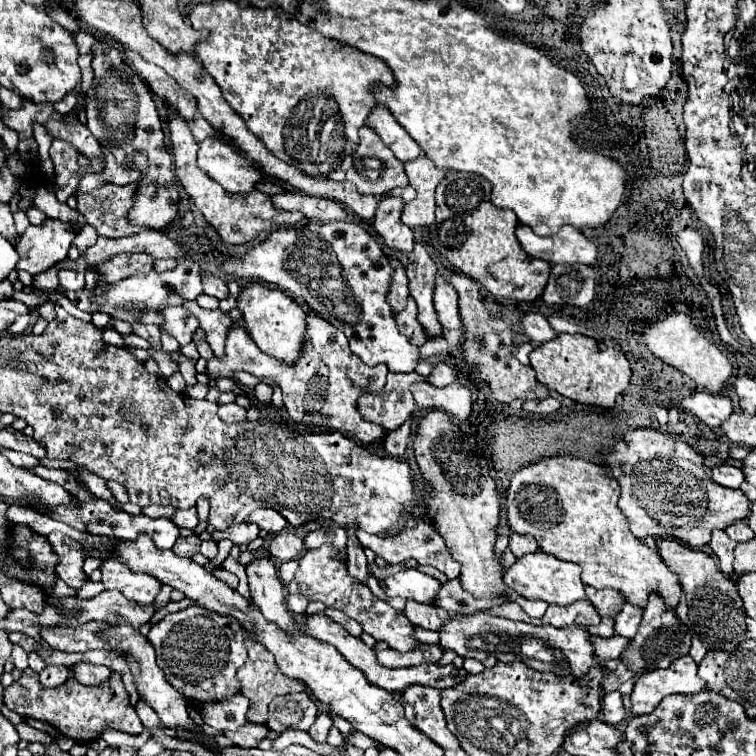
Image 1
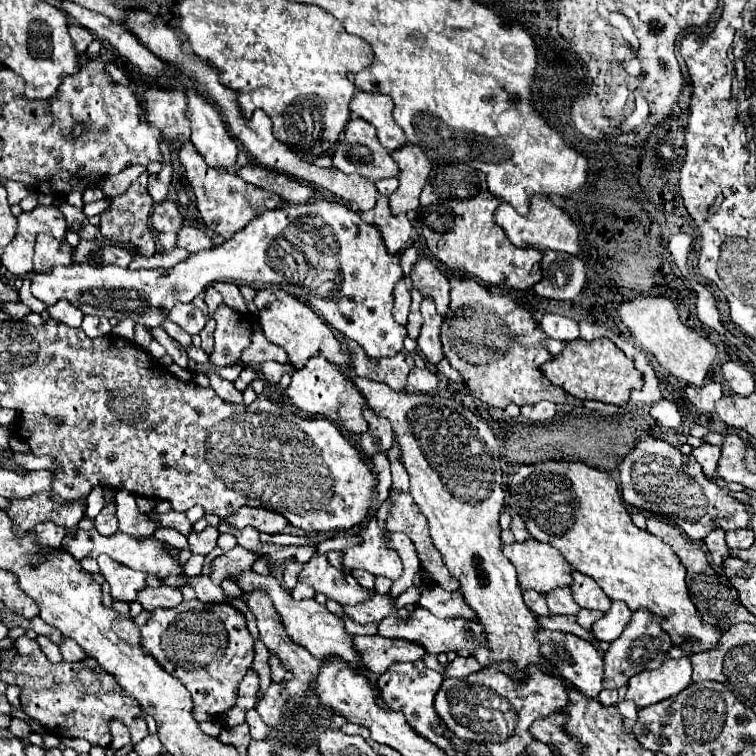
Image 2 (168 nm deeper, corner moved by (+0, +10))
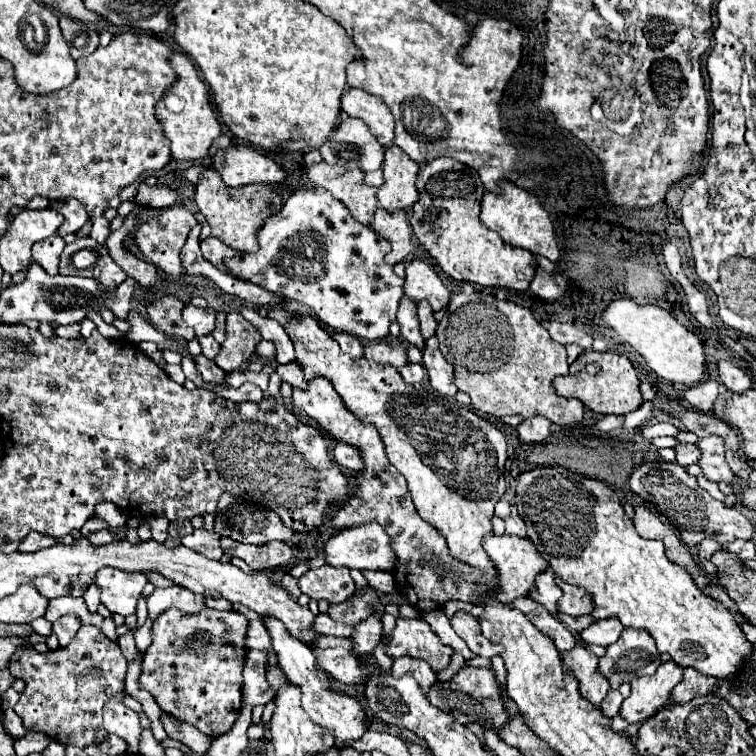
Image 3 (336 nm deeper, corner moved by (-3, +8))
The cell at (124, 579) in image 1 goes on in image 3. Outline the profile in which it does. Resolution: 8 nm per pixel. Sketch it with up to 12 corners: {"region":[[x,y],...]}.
{"region":[[97,570],[101,602],[109,612],[135,614],[145,574]]}

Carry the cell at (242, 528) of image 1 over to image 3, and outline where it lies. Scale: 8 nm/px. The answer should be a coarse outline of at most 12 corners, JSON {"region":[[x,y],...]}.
{"region":[[221,538],[229,556],[253,570],[286,565],[292,550],[285,542],[243,544]]}

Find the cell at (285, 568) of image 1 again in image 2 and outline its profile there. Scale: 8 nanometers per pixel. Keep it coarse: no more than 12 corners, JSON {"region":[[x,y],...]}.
{"region":[[290,562],[284,570],[284,586],[296,586],[302,564]]}

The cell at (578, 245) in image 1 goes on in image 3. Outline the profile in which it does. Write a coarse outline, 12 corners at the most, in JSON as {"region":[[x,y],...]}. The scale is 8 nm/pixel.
{"region":[[503,182],[485,192],[479,218],[511,246],[559,260],[549,212]]}

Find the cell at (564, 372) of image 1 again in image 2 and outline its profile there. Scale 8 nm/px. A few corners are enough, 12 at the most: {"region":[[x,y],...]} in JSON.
{"region":[[608,338],[572,340],[542,366],[580,400],[624,406],[642,374]]}

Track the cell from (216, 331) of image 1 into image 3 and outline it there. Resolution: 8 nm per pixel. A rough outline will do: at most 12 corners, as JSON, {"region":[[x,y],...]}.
{"region":[[229,312],[227,338],[215,358],[225,372],[245,370],[261,334]]}

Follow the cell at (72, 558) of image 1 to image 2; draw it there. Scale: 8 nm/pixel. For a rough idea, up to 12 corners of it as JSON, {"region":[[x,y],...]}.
{"region":[[52,522],[36,524],[36,544],[62,546],[68,530]]}

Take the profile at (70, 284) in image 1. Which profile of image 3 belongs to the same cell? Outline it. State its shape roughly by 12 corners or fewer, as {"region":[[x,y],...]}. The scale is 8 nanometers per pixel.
{"region":[[61,236],[33,244],[33,260],[45,272],[59,274],[59,256],[65,248]]}

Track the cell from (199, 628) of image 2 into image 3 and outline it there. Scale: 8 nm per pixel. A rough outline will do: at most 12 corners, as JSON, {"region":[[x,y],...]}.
{"region":[[165,610],[139,684],[207,736],[241,708],[247,618]]}

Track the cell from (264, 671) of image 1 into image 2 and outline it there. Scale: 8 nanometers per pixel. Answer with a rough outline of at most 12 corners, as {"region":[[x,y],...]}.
{"region":[[270,656],[272,682],[288,680],[292,676],[278,664],[276,656]]}

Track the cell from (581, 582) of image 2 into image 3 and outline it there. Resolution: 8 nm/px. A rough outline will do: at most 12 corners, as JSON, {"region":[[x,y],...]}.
{"region":[[555,578],[563,590],[561,612],[593,614],[595,602],[587,590]]}

